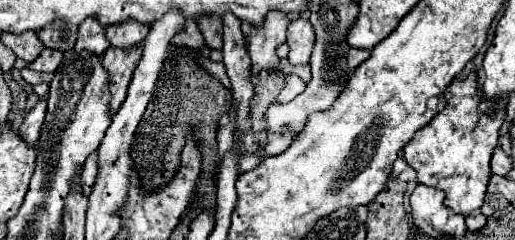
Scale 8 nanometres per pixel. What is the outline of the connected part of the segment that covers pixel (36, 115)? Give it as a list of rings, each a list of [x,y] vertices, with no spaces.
[[[42,99],[28,115],[26,119],[22,121],[20,129],[18,129],[18,135],[28,143],[28,145],[34,145],[38,141],[38,135],[40,135],[40,127],[44,123],[44,115],[46,115],[46,101]]]

